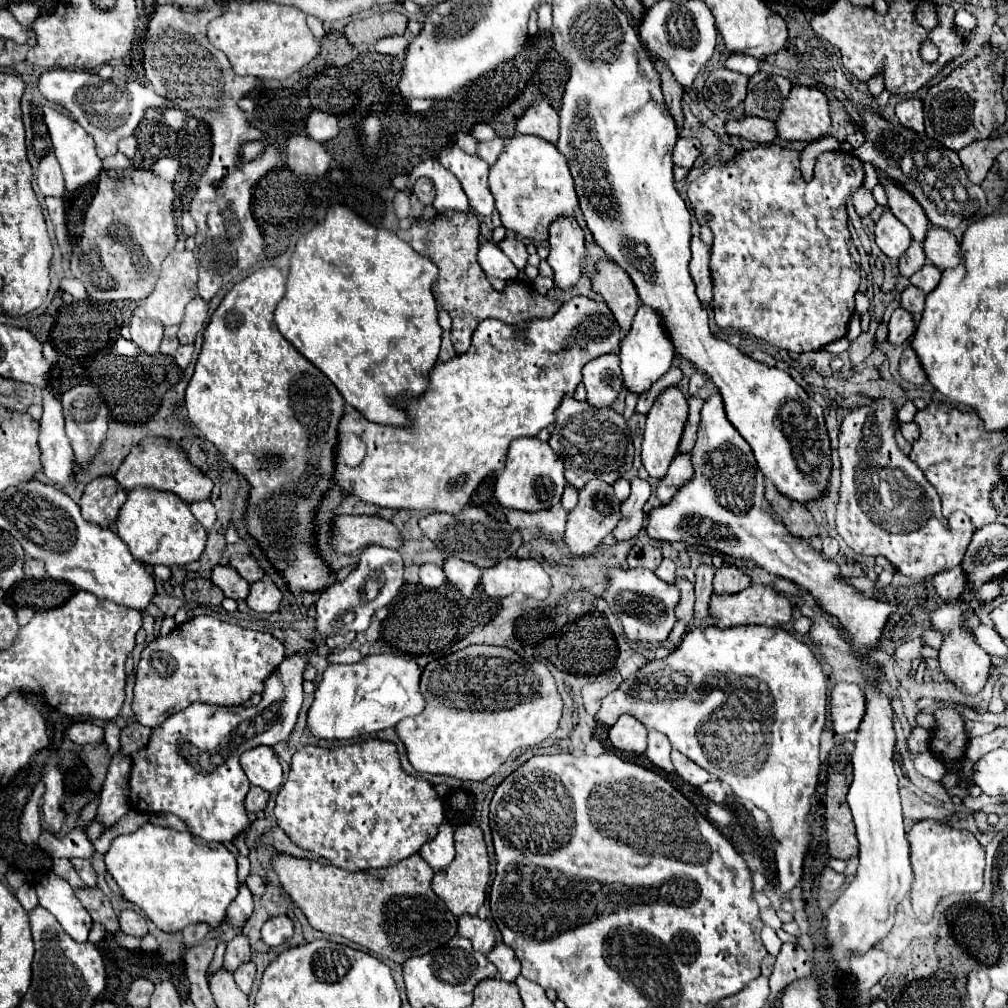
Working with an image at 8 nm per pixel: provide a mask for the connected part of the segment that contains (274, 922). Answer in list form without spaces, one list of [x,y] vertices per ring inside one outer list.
[[[286,915],[270,917],[262,927],[262,941],[270,947],[282,945],[286,939],[290,939],[294,933],[294,923]]]

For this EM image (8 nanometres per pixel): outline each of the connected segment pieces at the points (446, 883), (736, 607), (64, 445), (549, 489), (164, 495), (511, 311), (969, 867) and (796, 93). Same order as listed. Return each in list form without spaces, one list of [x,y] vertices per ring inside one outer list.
[[[462,825],[454,833],[456,841],[456,857],[448,869],[442,869],[432,879],[434,893],[446,903],[446,907],[454,915],[476,915],[478,907],[486,899],[486,885],[490,877],[490,863],[488,863],[488,851],[482,837],[482,829],[476,825]]]
[[[750,585],[732,597],[712,595],[712,613],[720,627],[736,625],[786,625],[792,621],[790,601],[768,585]]]
[[[44,387],[44,413],[40,417],[38,447],[40,447],[40,463],[44,467],[46,477],[52,479],[52,483],[58,483],[60,487],[72,483],[74,453],[64,433],[60,399],[56,399],[50,387]]]
[[[526,437],[526,439],[512,441],[506,467],[498,475],[494,495],[502,507],[518,509],[518,511],[542,511],[560,503],[564,487],[566,487],[566,479],[564,479],[564,467],[560,457],[556,457],[556,453],[548,443],[536,437],[534,439]]]
[[[132,489],[118,511],[116,533],[144,565],[182,567],[196,561],[206,545],[206,529],[196,521],[188,505],[170,491],[160,489]]]
[[[444,211],[438,213],[432,221],[418,221],[406,233],[404,239],[424,257],[428,257],[438,269],[440,275],[432,285],[432,293],[436,301],[450,313],[452,331],[450,339],[456,353],[464,353],[470,345],[470,337],[480,321],[494,317],[510,325],[518,325],[522,321],[542,317],[548,319],[560,309],[558,299],[550,299],[548,295],[540,295],[532,285],[510,279],[506,281],[504,291],[496,291],[486,279],[484,271],[476,261],[478,253],[478,219],[472,211]]]
[[[924,819],[916,821],[908,833],[910,863],[914,881],[910,889],[912,907],[920,921],[930,921],[938,901],[950,893],[966,893],[982,889],[984,875],[984,849],[976,837],[966,829],[954,829],[942,821]]]
[[[792,85],[775,123],[778,137],[784,141],[820,139],[830,127],[828,99],[814,87]]]

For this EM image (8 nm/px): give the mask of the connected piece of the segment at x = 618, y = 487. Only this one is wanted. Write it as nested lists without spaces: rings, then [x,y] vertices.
[[[620,477],[620,481],[614,483],[614,495],[616,495],[616,499],[618,499],[620,503],[628,499],[628,495],[630,495],[630,483],[628,483],[624,477]]]

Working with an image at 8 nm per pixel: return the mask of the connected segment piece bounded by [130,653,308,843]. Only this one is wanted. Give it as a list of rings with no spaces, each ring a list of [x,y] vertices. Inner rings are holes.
[[[290,655],[284,659],[284,665],[280,665],[280,669],[276,669],[276,673],[268,679],[268,685],[262,693],[262,701],[258,705],[252,705],[252,707],[220,707],[220,705],[204,705],[204,703],[196,703],[196,705],[188,705],[186,709],[170,715],[162,725],[154,727],[152,729],[152,735],[150,735],[150,741],[140,749],[140,751],[134,751],[130,755],[130,761],[132,761],[132,771],[130,771],[130,805],[142,813],[174,813],[176,817],[180,817],[186,825],[188,825],[188,831],[196,837],[202,837],[204,841],[216,841],[216,843],[234,843],[234,839],[240,835],[240,833],[248,833],[250,831],[250,819],[248,819],[248,813],[244,809],[244,797],[250,789],[250,781],[248,777],[244,775],[242,767],[240,767],[240,755],[252,747],[260,747],[260,745],[266,745],[266,747],[274,747],[276,743],[280,741],[286,741],[296,725],[296,719],[298,719],[298,711],[302,707],[302,671],[304,671],[304,665],[306,665],[306,657],[302,655]]]

